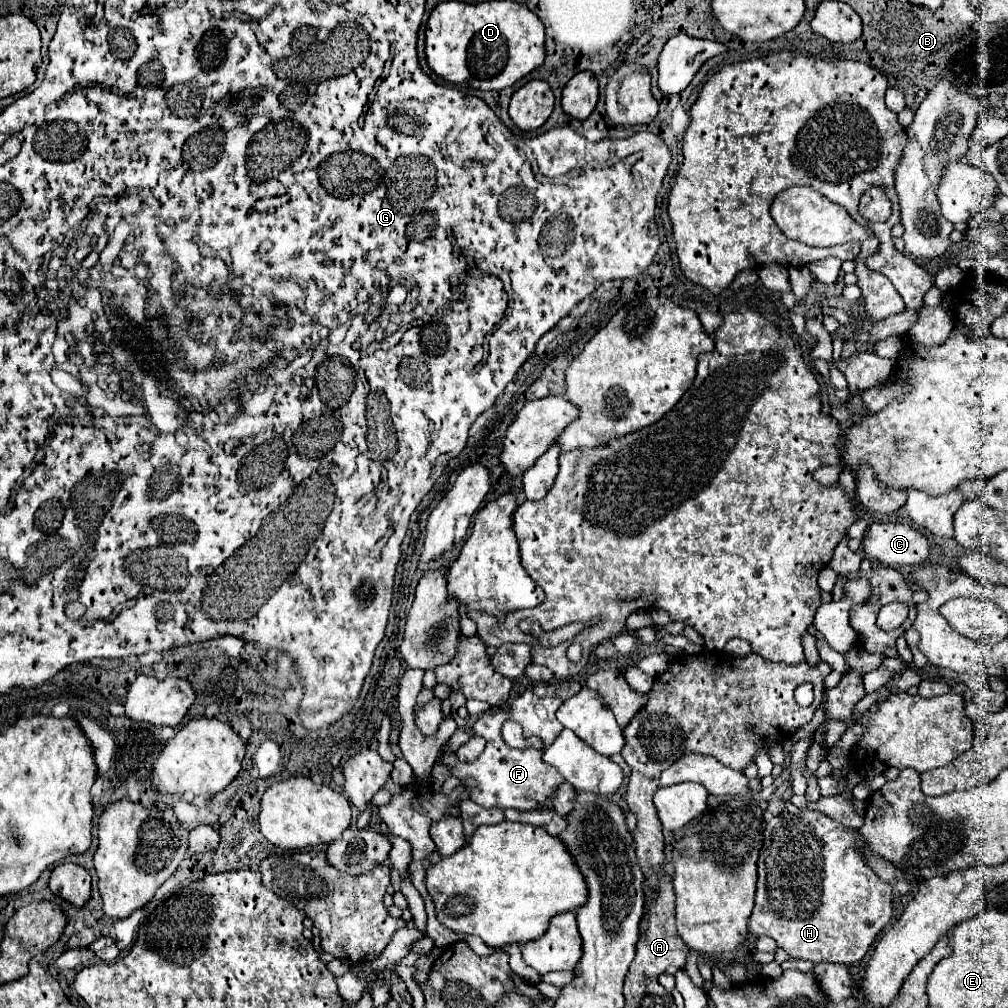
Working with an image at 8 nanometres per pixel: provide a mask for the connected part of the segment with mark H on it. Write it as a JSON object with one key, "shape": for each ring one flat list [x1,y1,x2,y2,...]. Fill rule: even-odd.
{"shape":[[801,808,797,814,785,810,775,816,765,828,757,872,759,880,755,908,749,916,749,934,753,938,771,936,779,948,783,948,793,958,811,960,815,964,855,964,867,954,869,946,891,920,893,884,881,882,881,878,877,878,877,874,873,874,873,870,867,866,861,854,857,832,843,826,825,812]]}

